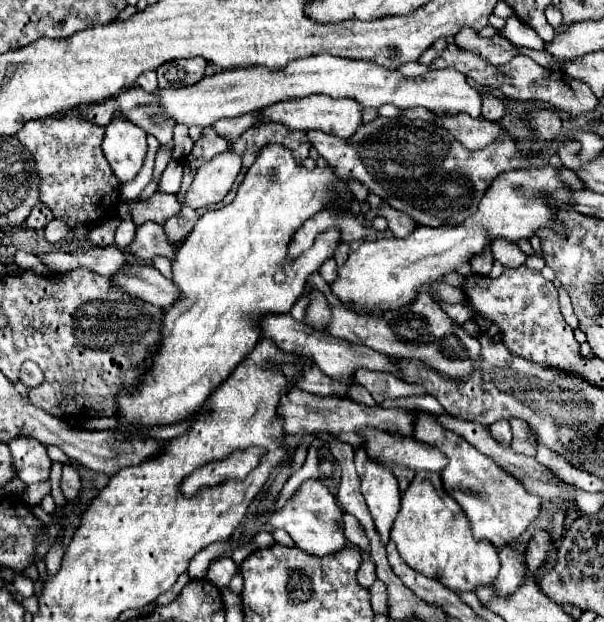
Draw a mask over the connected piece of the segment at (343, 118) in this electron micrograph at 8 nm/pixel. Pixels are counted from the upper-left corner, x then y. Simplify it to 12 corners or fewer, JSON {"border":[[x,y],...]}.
{"border":[[308,95],[264,107],[256,123],[354,135],[354,99]]}

